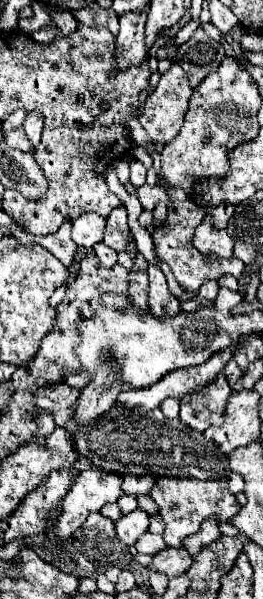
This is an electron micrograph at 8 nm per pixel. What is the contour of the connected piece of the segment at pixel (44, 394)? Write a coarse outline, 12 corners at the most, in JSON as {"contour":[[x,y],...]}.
{"contour":[[68,384],[36,390],[36,404],[50,408],[56,424],[76,430],[80,390]]}

